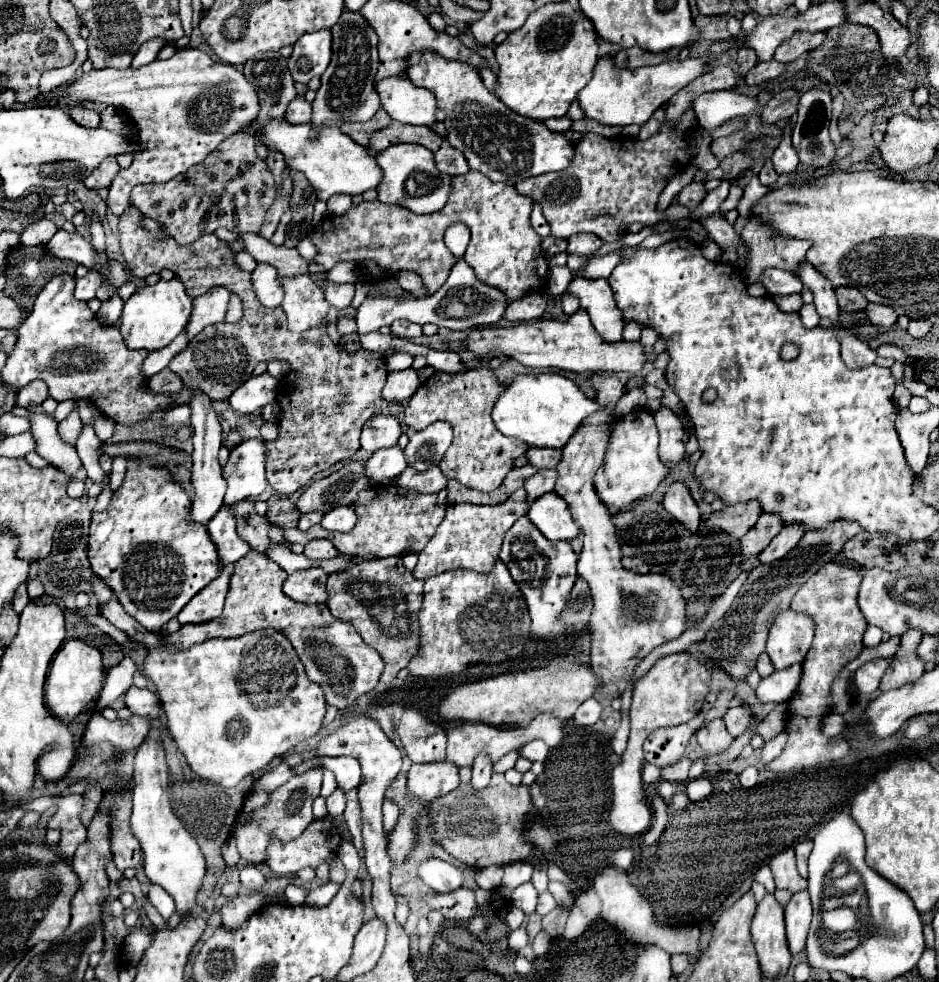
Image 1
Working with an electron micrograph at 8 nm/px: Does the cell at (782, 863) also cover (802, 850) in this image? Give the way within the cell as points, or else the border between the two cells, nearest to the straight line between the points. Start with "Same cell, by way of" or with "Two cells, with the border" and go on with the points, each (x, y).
Two cells, with the border (794, 847), (794, 851), (796, 854), (797, 870), (804, 879), (807, 879)

